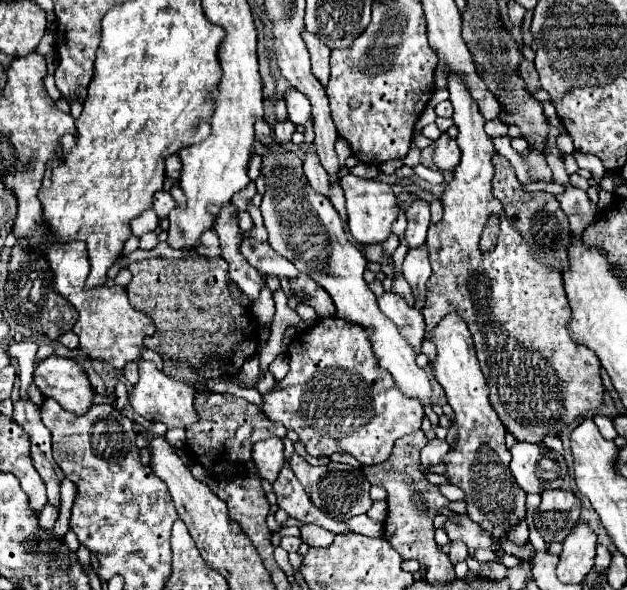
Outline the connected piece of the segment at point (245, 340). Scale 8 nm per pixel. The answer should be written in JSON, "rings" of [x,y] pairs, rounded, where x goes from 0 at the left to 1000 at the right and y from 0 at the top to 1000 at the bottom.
{"rings":[[[298,436],[298,439],[231,439],[206,449],[212,463],[203,500],[219,527],[238,534],[250,554],[247,568],[231,575],[231,588],[250,595],[260,608],[295,615],[324,639],[375,642],[384,619],[413,595],[413,544],[397,531],[400,507],[384,497],[381,510],[368,503],[368,473],[356,436]]]}

